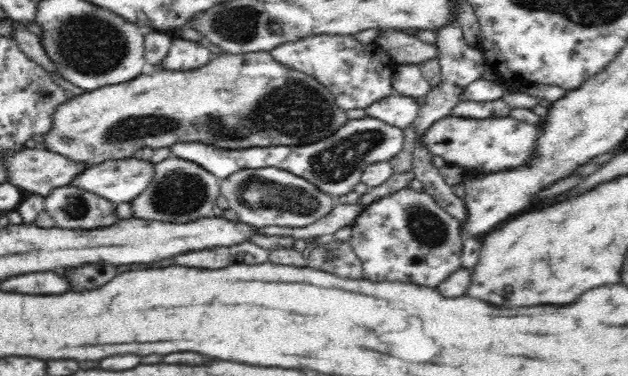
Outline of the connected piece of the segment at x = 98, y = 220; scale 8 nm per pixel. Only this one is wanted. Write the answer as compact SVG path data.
M74 183L59 188L53 188L44 197L44 209L55 221L57 227L69 230L95 230L117 224L120 219L115 215L115 207L110 200L93 194Z

